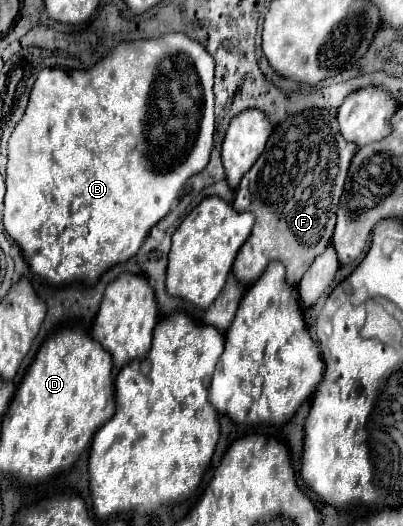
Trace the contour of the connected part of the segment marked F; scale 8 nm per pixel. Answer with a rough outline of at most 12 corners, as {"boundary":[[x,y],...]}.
{"boundary":[[327,110],[275,126],[233,208],[233,262],[297,286],[331,244],[357,144]]}

